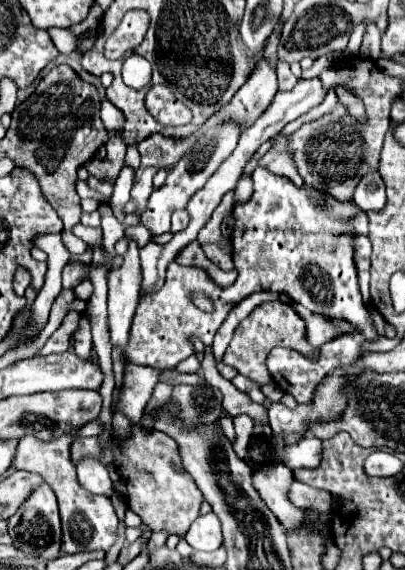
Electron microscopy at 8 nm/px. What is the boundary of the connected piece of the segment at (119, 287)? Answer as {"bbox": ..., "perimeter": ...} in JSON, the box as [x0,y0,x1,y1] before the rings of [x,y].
{"bbox":[107,240,141,350],"perimeter":[[[129,240],[129,248],[123,254],[123,264],[107,274],[111,344],[119,344],[123,350],[127,346],[131,320],[139,304],[141,280],[139,246],[135,240]]]}

